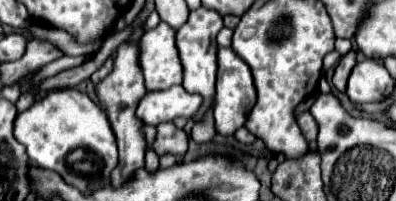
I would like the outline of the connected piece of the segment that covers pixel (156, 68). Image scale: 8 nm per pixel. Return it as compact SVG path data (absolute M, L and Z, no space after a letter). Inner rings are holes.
M166 22L146 30L140 42L140 66L148 90L166 90L182 84L182 62L176 48L176 30Z

